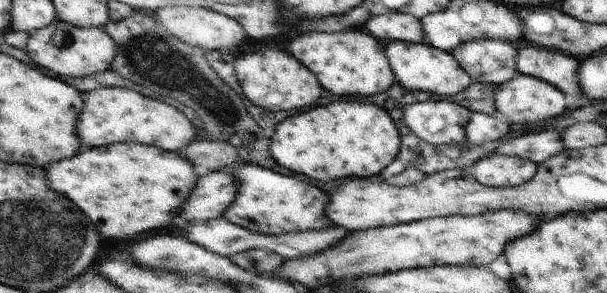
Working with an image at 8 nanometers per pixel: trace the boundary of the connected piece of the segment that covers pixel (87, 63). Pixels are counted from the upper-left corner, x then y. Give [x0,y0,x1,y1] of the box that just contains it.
[24,18,117,77]

